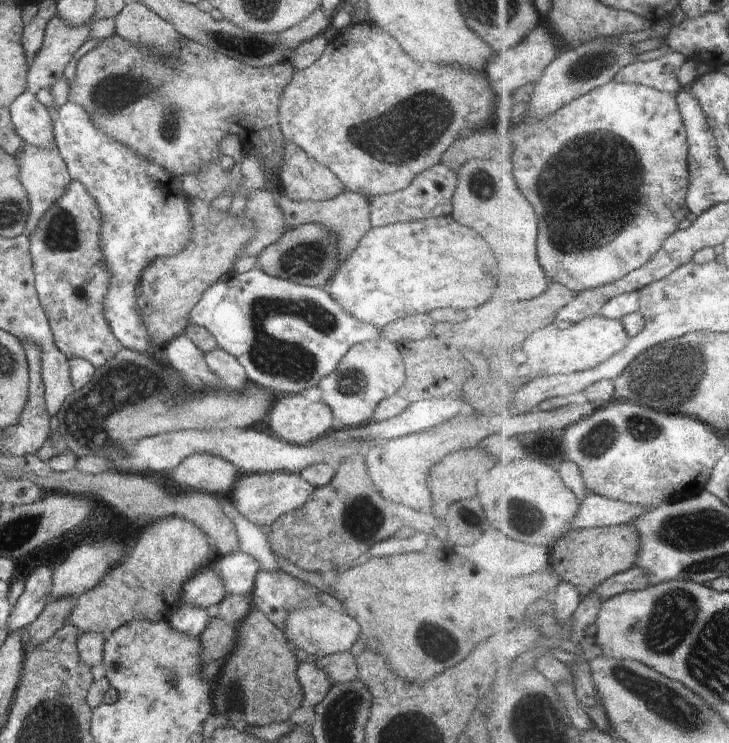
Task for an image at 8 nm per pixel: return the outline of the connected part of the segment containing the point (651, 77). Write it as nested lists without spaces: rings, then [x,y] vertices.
[[[674,52],[654,61],[638,61],[620,71],[615,80],[656,87],[678,96],[684,88],[678,72],[689,60],[685,54]]]

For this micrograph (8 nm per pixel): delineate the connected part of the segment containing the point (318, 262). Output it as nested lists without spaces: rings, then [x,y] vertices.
[[[306,223],[287,228],[275,243],[262,249],[257,259],[260,270],[270,276],[309,287],[320,287],[331,280],[339,267],[339,244],[337,236],[330,234],[323,224]]]

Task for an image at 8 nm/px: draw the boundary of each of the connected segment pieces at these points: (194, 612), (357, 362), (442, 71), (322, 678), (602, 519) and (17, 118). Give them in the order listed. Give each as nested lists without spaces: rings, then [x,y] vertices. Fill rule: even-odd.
[[[184,603],[169,616],[168,624],[177,631],[198,639],[209,623],[210,613],[211,610]]]
[[[390,341],[363,342],[352,345],[337,364],[337,367],[318,381],[322,390],[321,401],[331,408],[337,423],[337,429],[359,427],[372,421],[374,408],[378,403],[389,396],[396,395],[401,386],[404,386],[407,376],[405,373],[405,362],[399,348]]]
[[[368,21],[346,26],[346,33],[334,36],[328,41],[322,56],[314,64],[293,72],[292,80],[289,80],[281,94],[279,125],[286,141],[297,144],[308,156],[331,170],[346,190],[371,199],[406,188],[414,180],[415,175],[440,163],[445,149],[460,136],[459,134],[464,128],[471,128],[475,132],[497,123],[494,116],[495,96],[496,94],[492,92],[484,72],[466,69],[457,64],[430,64],[430,62],[418,64],[418,62],[408,58],[408,55],[393,36],[390,36],[388,32],[372,21]]]
[[[314,660],[300,662],[297,666],[297,677],[302,685],[304,694],[301,706],[315,707],[324,700],[326,693],[333,685],[331,678],[320,668]]]
[[[592,494],[582,500],[579,514],[576,515],[575,522],[568,533],[578,529],[627,525],[648,511],[644,506],[626,504],[626,502]]]
[[[24,92],[10,105],[15,131],[42,152],[53,147],[53,114],[32,93]]]

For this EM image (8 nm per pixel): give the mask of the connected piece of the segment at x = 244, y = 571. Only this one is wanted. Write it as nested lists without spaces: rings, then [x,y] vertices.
[[[230,553],[220,556],[218,562],[207,565],[217,570],[225,584],[225,596],[236,595],[250,598],[255,576],[261,570],[259,562],[248,553]]]

